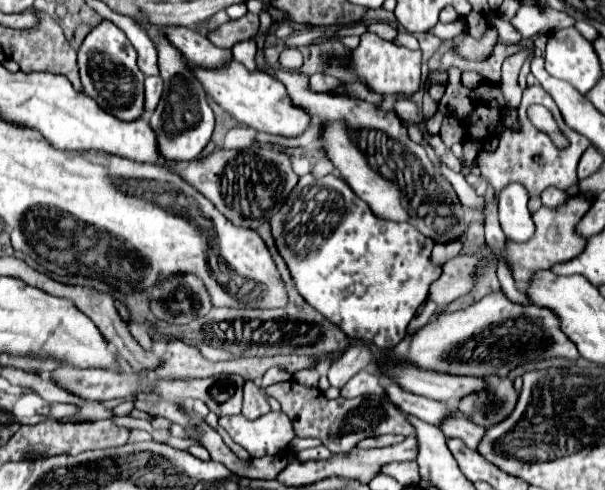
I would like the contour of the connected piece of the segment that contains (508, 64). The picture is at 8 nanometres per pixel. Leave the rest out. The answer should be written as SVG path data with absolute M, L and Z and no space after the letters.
M522 47L516 55L508 57L508 59L505 59L503 62L500 86L509 108L516 109L520 105L523 90L518 85L518 75L520 68L524 61L528 59L528 55L530 55L530 53L538 55L538 49Z

